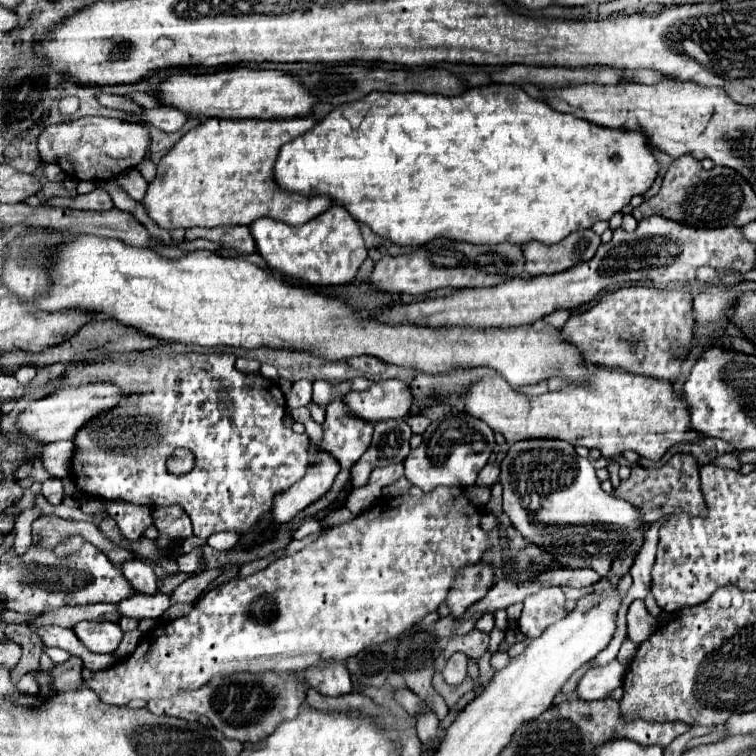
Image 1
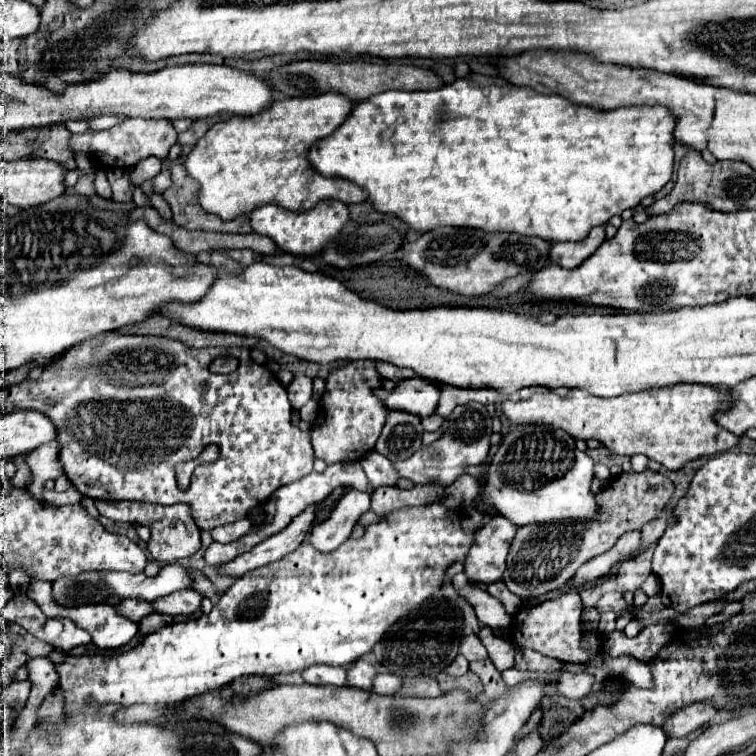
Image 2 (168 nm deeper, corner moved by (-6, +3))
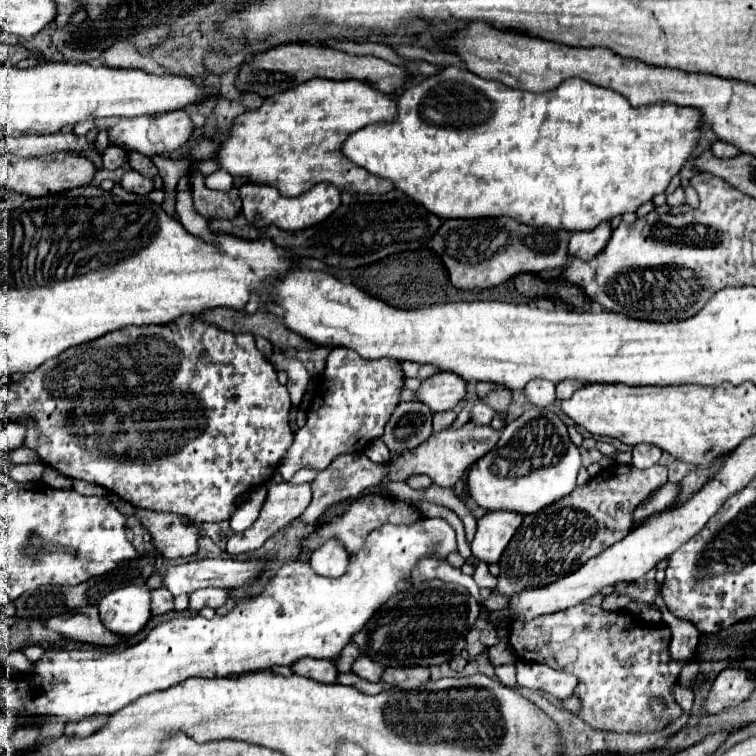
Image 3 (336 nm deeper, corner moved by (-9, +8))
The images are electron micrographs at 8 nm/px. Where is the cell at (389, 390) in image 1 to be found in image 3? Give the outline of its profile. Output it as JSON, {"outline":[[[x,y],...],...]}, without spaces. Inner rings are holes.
{"outline":[[[438,373],[430,379],[424,379],[420,389],[416,391],[418,401],[426,403],[432,411],[448,411],[454,409],[466,395],[468,383],[454,373]]]}

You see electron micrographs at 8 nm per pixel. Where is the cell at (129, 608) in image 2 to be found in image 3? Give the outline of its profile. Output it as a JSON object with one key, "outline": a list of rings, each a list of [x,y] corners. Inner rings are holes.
{"outline":[[[154,589],[152,591],[152,615],[164,615],[168,611],[174,611],[174,595],[170,591]]]}

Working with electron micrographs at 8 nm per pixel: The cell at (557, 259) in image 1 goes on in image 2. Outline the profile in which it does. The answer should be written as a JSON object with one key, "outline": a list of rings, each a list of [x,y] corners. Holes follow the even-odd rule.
{"outline":[[[597,226],[587,238],[579,242],[557,242],[551,244],[551,262],[563,268],[575,268],[587,260],[605,242],[605,228]]]}

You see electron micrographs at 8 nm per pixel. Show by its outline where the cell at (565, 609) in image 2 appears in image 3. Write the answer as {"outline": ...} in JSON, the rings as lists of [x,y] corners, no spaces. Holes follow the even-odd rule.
{"outline":[[[588,603],[542,615],[524,623],[524,627],[512,625],[510,629],[510,647],[516,657],[574,673],[578,677],[578,717],[592,729],[614,733],[660,731],[682,715],[672,689],[678,685],[680,671],[688,661],[674,661],[668,645],[670,629],[664,623],[646,623],[626,609],[606,611]],[[652,697],[666,703],[662,719],[654,719],[654,711],[650,711]]]}

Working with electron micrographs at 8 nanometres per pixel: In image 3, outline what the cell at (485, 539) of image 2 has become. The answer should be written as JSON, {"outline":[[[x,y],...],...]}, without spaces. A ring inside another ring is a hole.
{"outline":[[[488,511],[478,521],[478,531],[472,541],[472,553],[486,563],[498,563],[508,541],[522,523],[522,515],[512,511]]]}

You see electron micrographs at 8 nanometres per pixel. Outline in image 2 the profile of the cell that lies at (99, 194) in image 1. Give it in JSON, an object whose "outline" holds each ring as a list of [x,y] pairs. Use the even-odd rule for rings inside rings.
{"outline":[[[109,170],[107,178],[111,184],[111,200],[113,202],[129,202],[133,186],[131,186],[127,170]]]}

